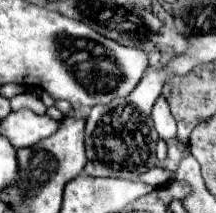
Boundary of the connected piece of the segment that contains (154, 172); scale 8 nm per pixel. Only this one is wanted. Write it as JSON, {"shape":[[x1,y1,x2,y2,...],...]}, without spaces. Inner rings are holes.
{"shape":[[154,167,146,173,141,174,139,179,153,188,158,188,166,185,171,179,173,179,173,176,173,173,167,169]]}

